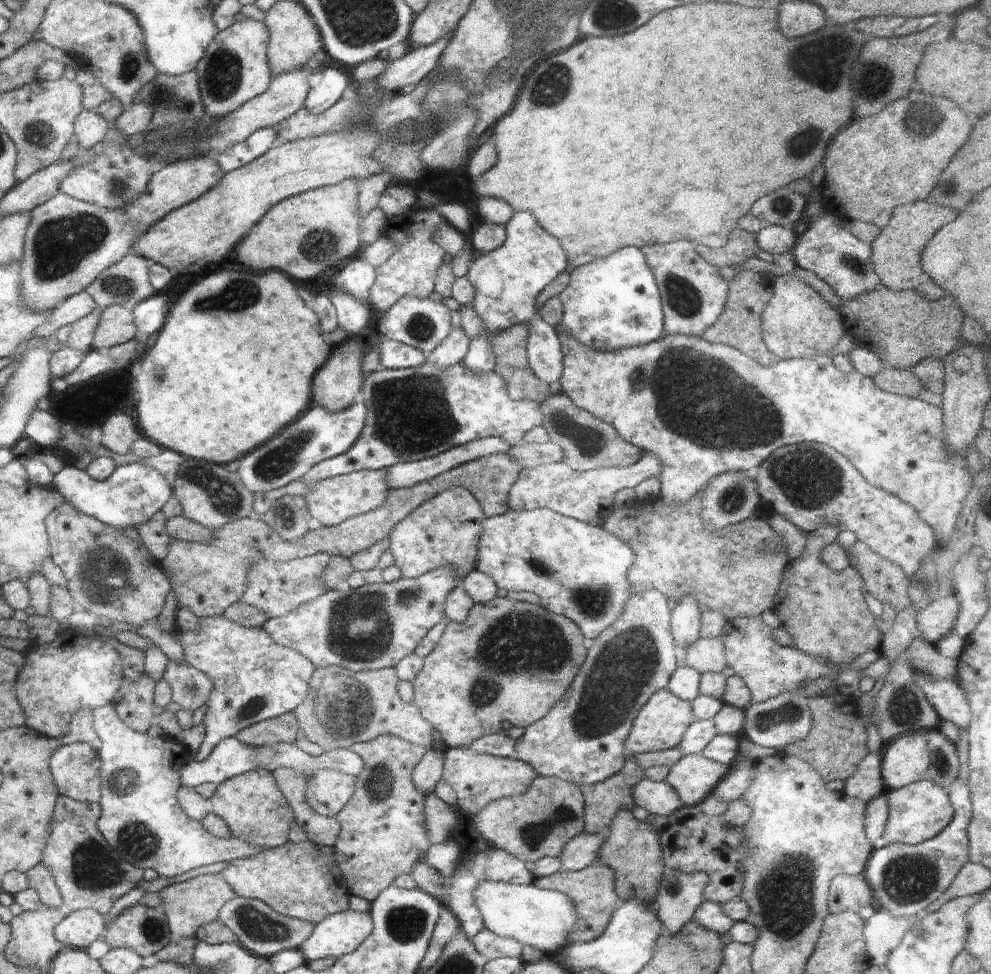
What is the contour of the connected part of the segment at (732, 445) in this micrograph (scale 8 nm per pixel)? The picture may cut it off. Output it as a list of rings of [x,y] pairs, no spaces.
[[[562,331],[559,336],[561,342],[561,351],[563,354],[563,369],[561,376],[561,385],[563,393],[570,397],[573,404],[582,410],[588,411],[592,416],[598,417],[600,420],[611,424],[616,432],[634,446],[645,451],[652,451],[663,464],[663,472],[659,476],[661,489],[658,498],[665,505],[666,509],[680,511],[681,505],[686,505],[703,488],[708,481],[715,475],[719,475],[723,470],[754,472],[759,464],[766,460],[775,450],[778,450],[782,444],[798,444],[798,442],[822,442],[832,446],[834,450],[838,450],[840,454],[848,456],[850,462],[854,462],[854,466],[858,468],[858,472],[862,472],[862,476],[866,476],[866,480],[876,488],[882,488],[890,494],[896,494],[900,500],[908,502],[910,506],[916,508],[916,512],[922,516],[922,520],[926,520],[934,532],[936,542],[946,542],[954,530],[956,530],[956,520],[962,512],[964,500],[968,496],[970,486],[974,484],[972,474],[968,470],[966,457],[960,453],[950,452],[950,448],[946,446],[945,422],[943,410],[935,405],[931,405],[921,399],[913,399],[896,394],[886,394],[882,388],[878,388],[874,382],[870,382],[870,378],[852,372],[852,374],[842,374],[840,370],[836,370],[836,366],[832,364],[830,356],[812,356],[803,359],[780,359],[774,366],[767,367],[761,365],[755,359],[747,357],[736,347],[725,345],[722,343],[713,343],[707,341],[703,336],[684,336],[675,334],[665,334],[662,338],[653,340],[652,342],[638,345],[636,347],[624,347],[614,351],[599,351],[594,347],[583,346],[576,339],[571,339],[566,331]]]

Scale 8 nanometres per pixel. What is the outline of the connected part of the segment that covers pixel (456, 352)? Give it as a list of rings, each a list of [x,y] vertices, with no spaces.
[[[451,327],[448,336],[425,357],[425,362],[441,369],[463,361],[471,338],[460,327]]]

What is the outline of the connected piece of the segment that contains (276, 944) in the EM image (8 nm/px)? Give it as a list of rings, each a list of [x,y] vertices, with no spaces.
[[[240,895],[231,898],[220,909],[217,919],[237,936],[242,947],[264,958],[270,958],[285,950],[300,950],[302,942],[311,935],[316,926],[313,922],[302,922],[302,920],[276,914],[273,908],[261,900],[249,899]]]

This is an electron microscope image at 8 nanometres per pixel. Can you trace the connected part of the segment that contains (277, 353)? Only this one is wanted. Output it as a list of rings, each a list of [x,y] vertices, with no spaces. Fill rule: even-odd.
[[[218,270],[214,274],[204,276],[206,280],[192,284],[186,294],[182,294],[176,304],[168,310],[167,316],[160,336],[154,344],[154,348],[148,352],[148,356],[140,364],[140,374],[138,374],[138,416],[140,416],[139,430],[142,426],[147,439],[159,444],[169,451],[174,450],[178,454],[196,458],[196,460],[206,460],[214,464],[226,464],[230,460],[236,460],[244,456],[246,452],[252,452],[256,446],[264,444],[270,440],[280,426],[288,424],[294,416],[300,416],[308,410],[310,396],[312,396],[312,376],[314,372],[324,364],[324,360],[330,356],[330,348],[322,340],[320,328],[318,328],[318,316],[300,300],[296,287],[290,281],[288,276],[282,272],[270,270],[270,272],[261,272],[252,274],[252,272],[234,272],[234,270]]]

